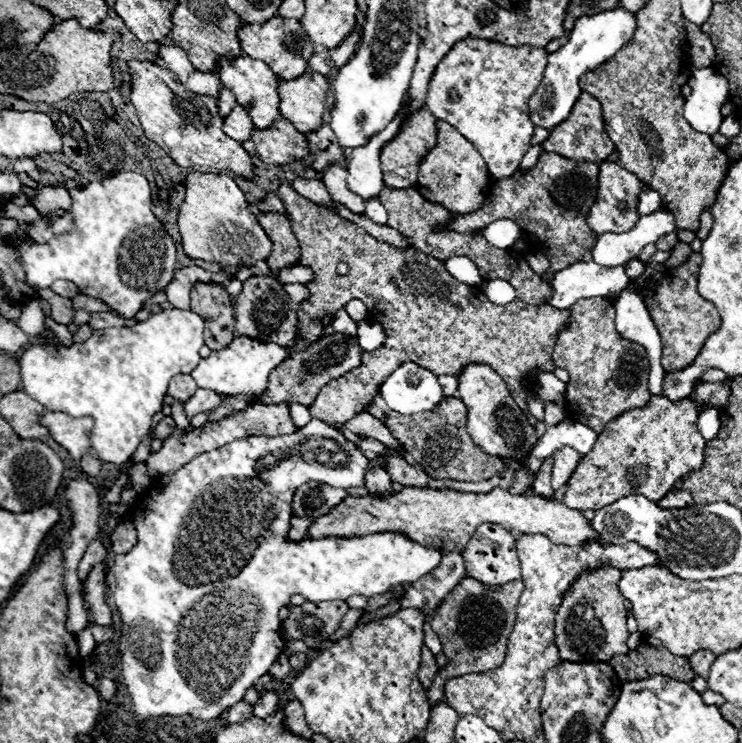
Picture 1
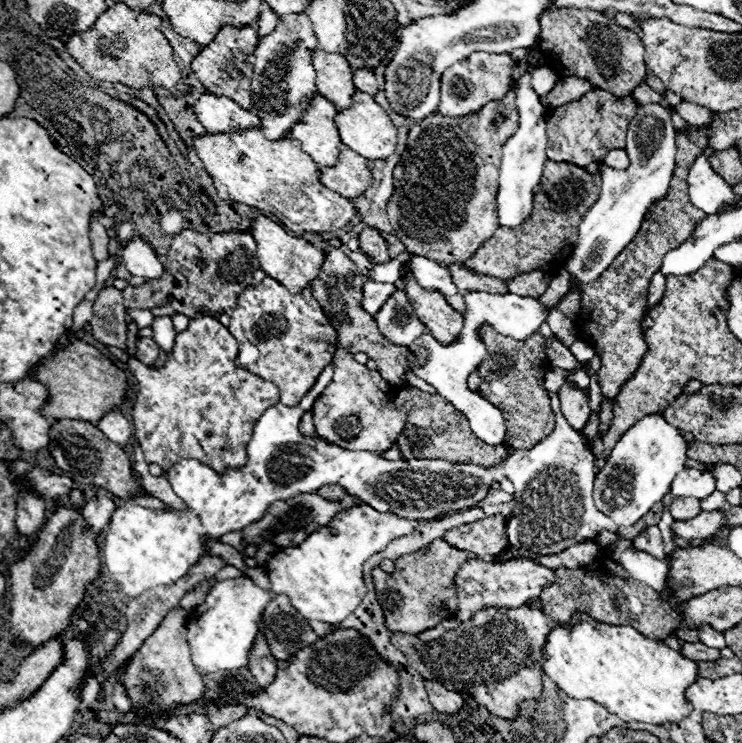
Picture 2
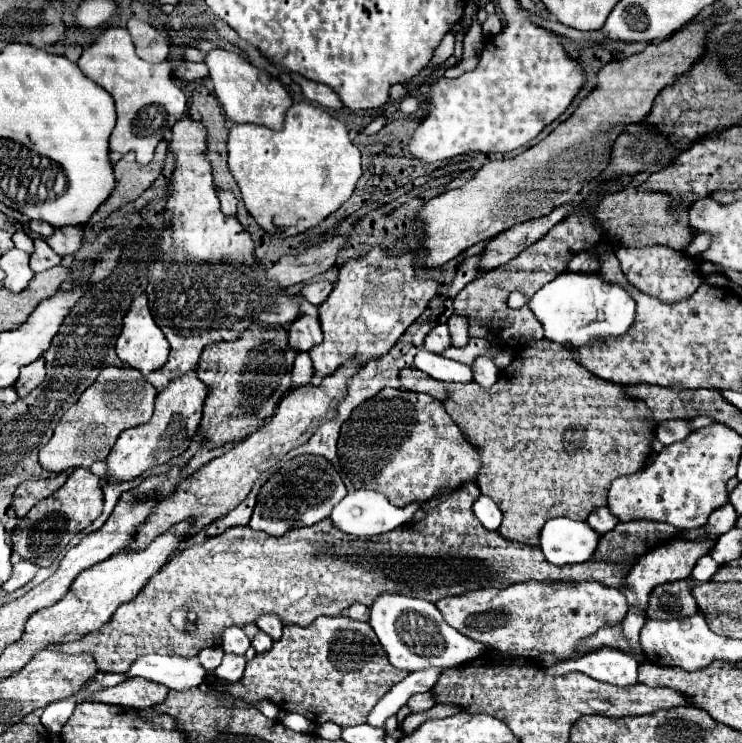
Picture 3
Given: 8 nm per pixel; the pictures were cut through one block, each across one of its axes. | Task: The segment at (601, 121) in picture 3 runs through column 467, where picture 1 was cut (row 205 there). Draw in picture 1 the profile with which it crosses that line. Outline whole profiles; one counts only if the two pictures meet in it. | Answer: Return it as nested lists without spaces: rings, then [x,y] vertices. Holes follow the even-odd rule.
[[[192,172],[186,178],[186,198],[178,214],[182,248],[190,258],[218,262],[222,266],[254,266],[272,252],[272,240],[258,224],[244,192],[224,174]]]

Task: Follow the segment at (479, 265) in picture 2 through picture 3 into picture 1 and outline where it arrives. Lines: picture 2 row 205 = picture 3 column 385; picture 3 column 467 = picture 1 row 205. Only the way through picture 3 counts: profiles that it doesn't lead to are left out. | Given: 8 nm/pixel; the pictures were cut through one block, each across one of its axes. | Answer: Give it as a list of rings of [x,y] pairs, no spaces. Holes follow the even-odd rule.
[[[542,152],[536,166],[532,166],[528,172],[518,170],[510,178],[498,180],[484,206],[470,214],[457,216],[456,220],[454,218],[448,224],[448,230],[466,234],[478,231],[494,220],[514,220],[522,228],[522,232],[534,234],[542,242],[542,246],[548,248],[548,252],[544,254],[550,260],[550,268],[542,274],[542,280],[552,284],[558,270],[576,262],[592,262],[590,252],[596,240],[596,232],[588,228],[586,216],[596,202],[596,188],[598,164],[574,162],[554,152]]]

